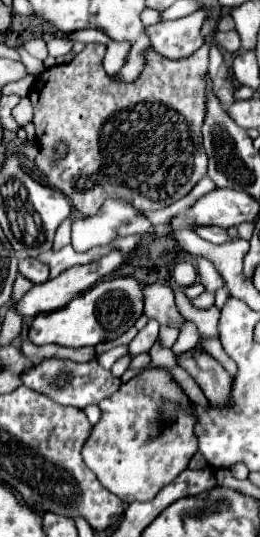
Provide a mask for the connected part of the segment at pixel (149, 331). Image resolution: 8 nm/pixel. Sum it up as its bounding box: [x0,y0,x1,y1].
[129,321,159,355]

